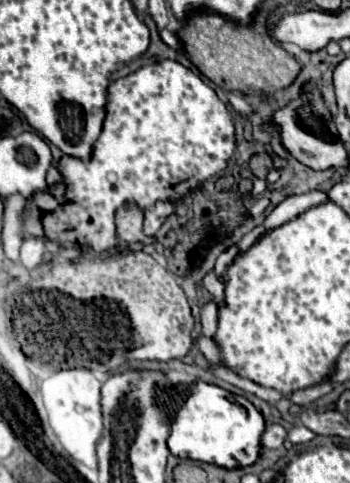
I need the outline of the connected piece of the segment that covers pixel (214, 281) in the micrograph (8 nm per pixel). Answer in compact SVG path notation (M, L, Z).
M206 275L204 277L204 287L210 291L210 295L212 295L212 301L218 305L218 307L222 307L222 305L226 305L224 303L224 289L226 289L226 285L224 285L224 281L218 277L218 275Z

